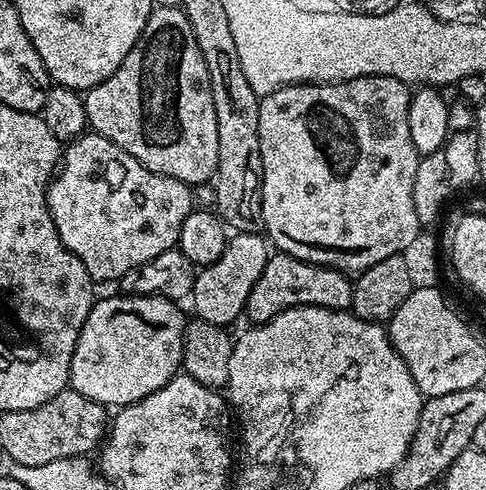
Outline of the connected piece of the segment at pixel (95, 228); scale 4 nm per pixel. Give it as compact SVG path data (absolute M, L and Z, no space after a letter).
M85 133L71 140L63 148L62 162L52 182L48 185L48 208L54 225L58 229L58 237L62 241L62 245L66 245L66 249L70 249L70 253L74 253L74 257L78 257L78 261L82 261L82 265L86 265L86 273L91 279L93 281L100 281L100 279L119 281L123 275L130 273L130 269L138 269L143 263L149 263L154 257L176 247L178 233L182 233L182 221L186 221L186 217L194 210L194 191L189 184L178 181L174 177L166 177L146 169L134 157L130 157L130 153L118 149L118 145L114 145L114 141L95 133Z

